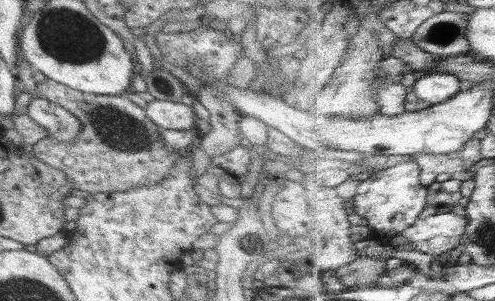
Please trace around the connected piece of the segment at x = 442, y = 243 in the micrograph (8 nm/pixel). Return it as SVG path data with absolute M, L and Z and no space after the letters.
M455 209L451 212L435 213L423 219L419 218L402 235L409 241L410 248L440 256L463 242L463 235L466 234L468 225L467 211Z

